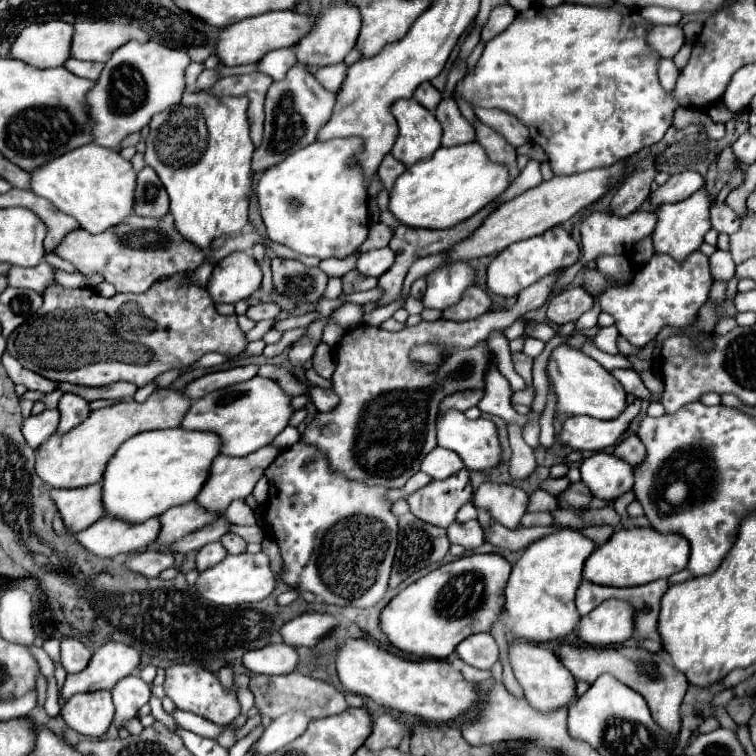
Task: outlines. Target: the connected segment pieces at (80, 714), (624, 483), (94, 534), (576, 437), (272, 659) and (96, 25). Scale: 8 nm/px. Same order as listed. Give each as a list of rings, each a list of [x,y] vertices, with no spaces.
[[[106,690],[92,694],[76,694],[62,706],[60,716],[72,730],[80,732],[82,736],[98,738],[106,734],[114,718],[112,696]]]
[[[598,452],[586,458],[580,466],[580,474],[590,494],[608,502],[618,500],[634,484],[632,466],[608,452]]]
[[[108,514],[90,528],[78,532],[76,536],[86,550],[102,558],[114,558],[118,554],[148,548],[158,538],[158,534],[160,534],[160,518],[150,518],[146,522],[132,524],[120,518],[112,518]]]
[[[636,398],[632,404],[624,408],[624,412],[614,420],[598,420],[592,416],[572,416],[566,418],[564,428],[558,436],[560,444],[566,444],[574,450],[604,450],[614,446],[620,436],[626,432],[630,422],[640,412],[640,400]]]
[[[272,644],[260,650],[250,650],[244,654],[242,664],[252,674],[290,674],[296,672],[298,654],[288,644]]]
[[[82,20],[74,24],[74,28],[76,38],[72,40],[72,58],[88,62],[108,62],[112,52],[128,40],[148,40],[148,32],[142,28],[108,20]]]

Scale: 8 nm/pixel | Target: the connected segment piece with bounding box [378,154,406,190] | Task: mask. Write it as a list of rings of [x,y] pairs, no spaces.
[[[388,154],[388,156],[382,160],[380,168],[378,168],[378,176],[380,176],[380,180],[384,182],[384,186],[386,186],[388,190],[392,190],[396,178],[398,178],[404,170],[406,170],[406,166],[404,166],[400,160],[396,160],[392,154]]]

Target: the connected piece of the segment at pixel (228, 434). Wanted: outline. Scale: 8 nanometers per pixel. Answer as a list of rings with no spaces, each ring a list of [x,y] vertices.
[[[254,376],[236,386],[216,390],[200,400],[194,400],[188,414],[184,416],[182,428],[186,430],[212,430],[222,438],[222,452],[232,456],[246,456],[262,446],[268,446],[290,422],[294,408],[278,382],[270,378]]]

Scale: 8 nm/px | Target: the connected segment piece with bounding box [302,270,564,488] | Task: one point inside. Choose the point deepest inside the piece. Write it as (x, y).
(385, 424)

